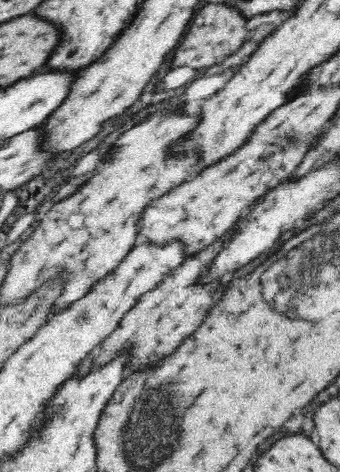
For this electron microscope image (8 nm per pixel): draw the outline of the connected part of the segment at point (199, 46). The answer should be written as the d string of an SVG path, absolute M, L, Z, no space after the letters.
M208 4L193 15L184 37L179 40L174 50L174 56L170 58L170 71L182 66L189 68L208 68L214 66L218 58L230 57L244 44L246 35L246 20L234 10L224 4Z

